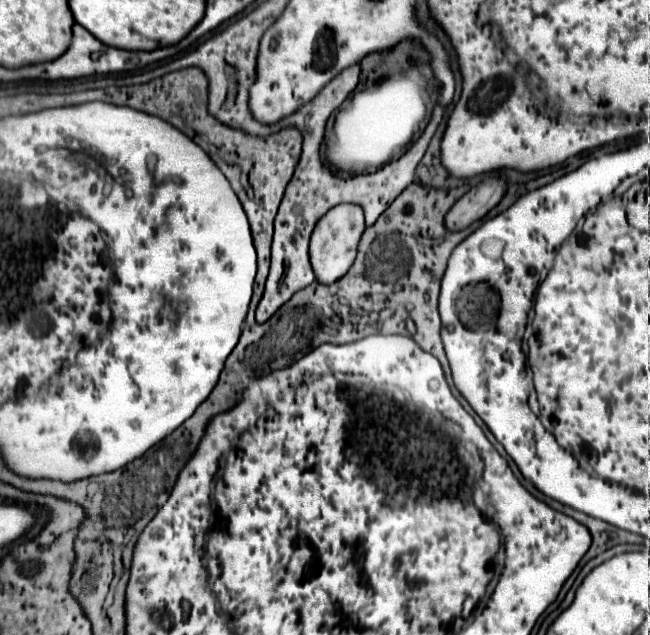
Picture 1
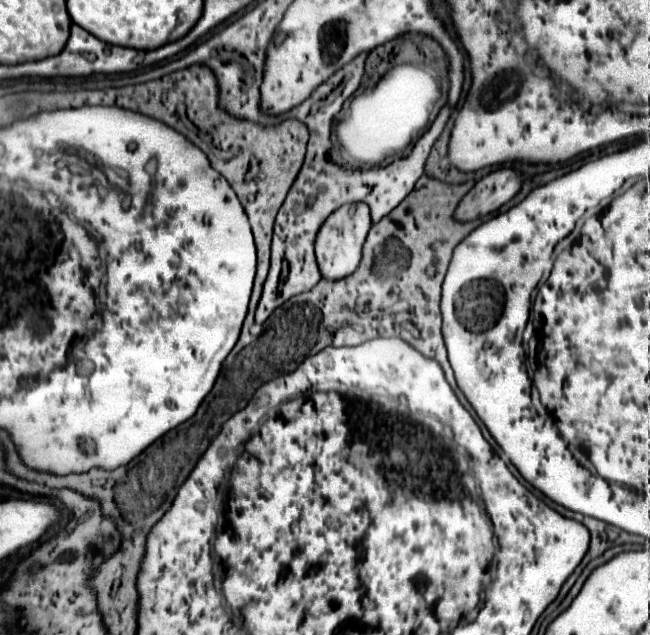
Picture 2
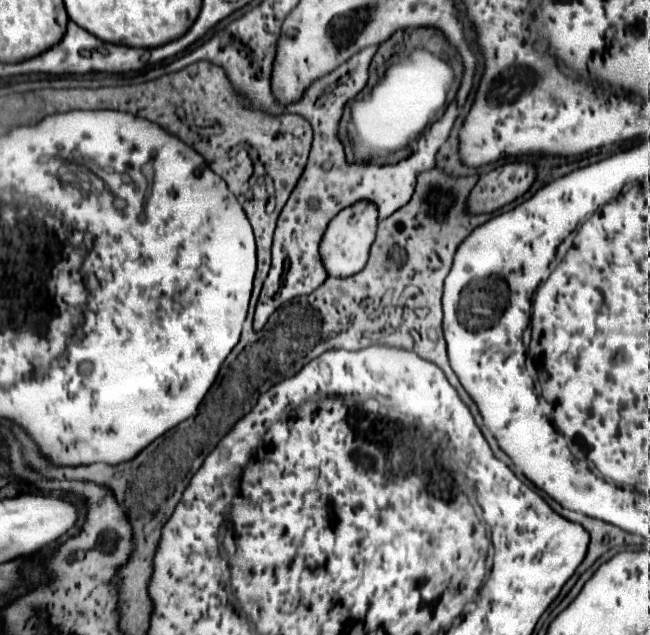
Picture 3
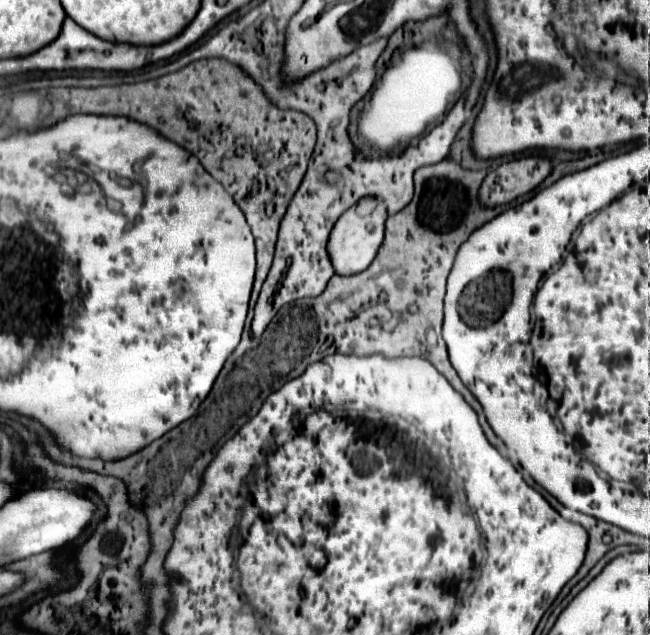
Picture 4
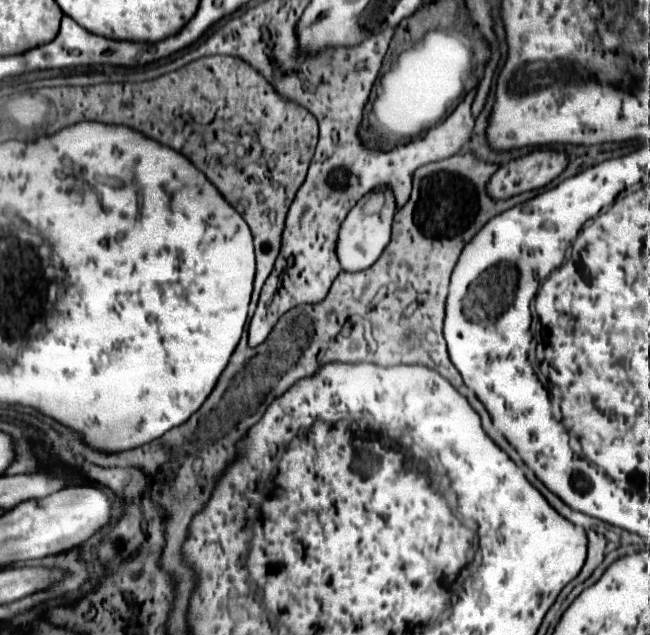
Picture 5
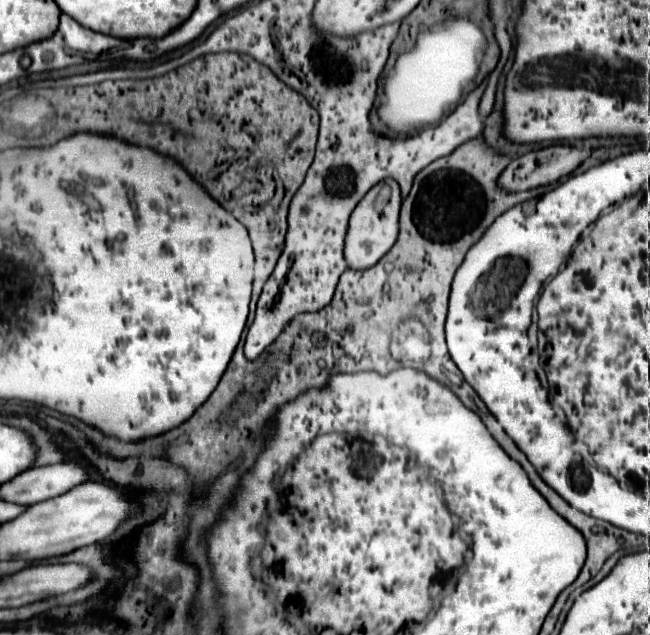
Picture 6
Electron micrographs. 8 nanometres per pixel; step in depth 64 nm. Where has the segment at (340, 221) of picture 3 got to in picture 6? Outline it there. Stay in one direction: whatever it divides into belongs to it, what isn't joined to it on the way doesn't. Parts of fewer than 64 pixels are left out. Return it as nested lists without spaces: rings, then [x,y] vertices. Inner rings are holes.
[[[384,180],[376,184],[364,200],[358,202],[354,212],[348,220],[348,236],[344,238],[344,258],[348,260],[348,268],[352,270],[364,270],[372,268],[396,242],[398,236],[398,212],[400,212],[400,188],[394,180]],[[384,196],[384,202],[376,206],[376,198]]]

